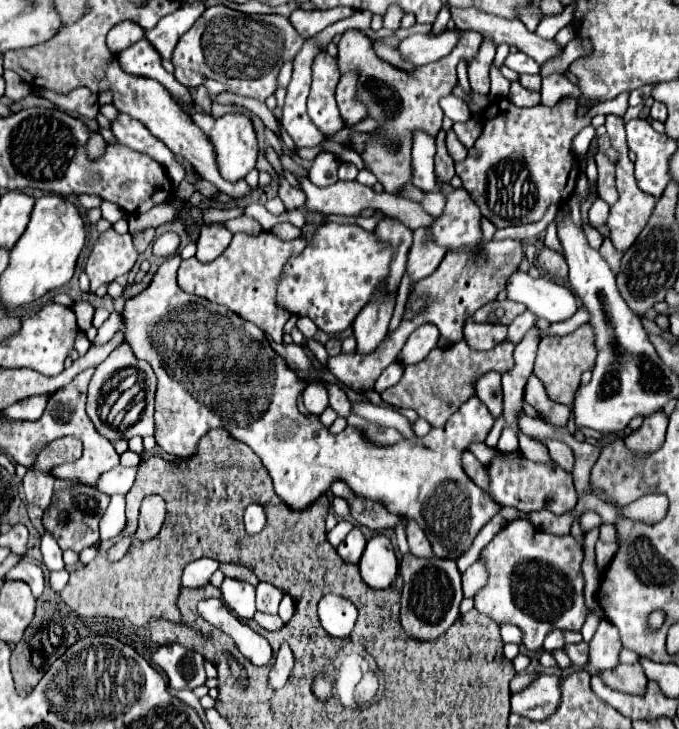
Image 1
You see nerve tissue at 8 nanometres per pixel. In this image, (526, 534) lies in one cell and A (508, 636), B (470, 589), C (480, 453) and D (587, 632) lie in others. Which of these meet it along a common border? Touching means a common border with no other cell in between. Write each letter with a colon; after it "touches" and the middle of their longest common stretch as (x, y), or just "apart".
A: touches (520, 631)
B: touches (487, 576)
C: apart
D: touches (584, 621)

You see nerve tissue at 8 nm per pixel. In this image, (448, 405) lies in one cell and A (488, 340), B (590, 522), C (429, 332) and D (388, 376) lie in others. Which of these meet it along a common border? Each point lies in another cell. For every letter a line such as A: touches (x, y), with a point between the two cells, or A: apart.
A: touches (482, 350)
B: apart
C: touches (423, 359)
D: touches (395, 383)

